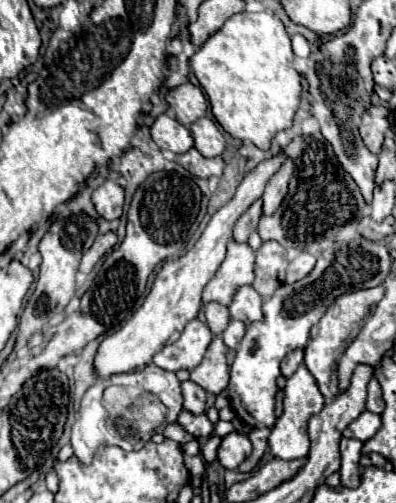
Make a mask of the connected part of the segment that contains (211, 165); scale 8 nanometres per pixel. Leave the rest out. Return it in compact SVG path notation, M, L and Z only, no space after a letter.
M192 147L190 151L186 151L186 153L176 155L174 161L180 163L184 169L188 169L192 175L202 177L202 179L208 179L208 177L212 177L212 175L220 177L220 175L222 175L222 169L224 169L222 157L206 159L206 157L202 157L194 147Z

